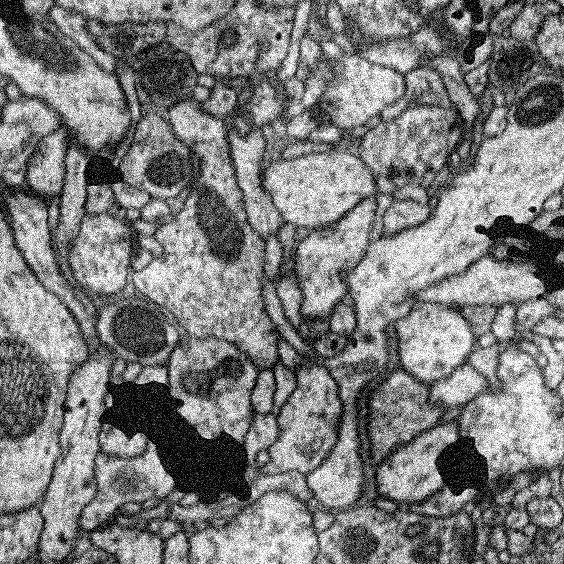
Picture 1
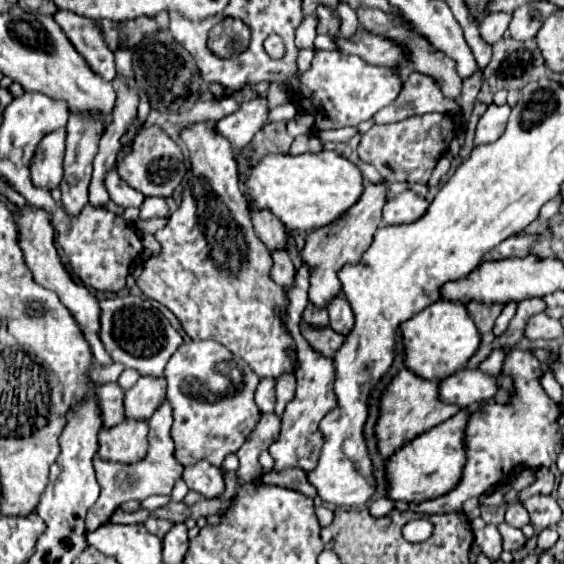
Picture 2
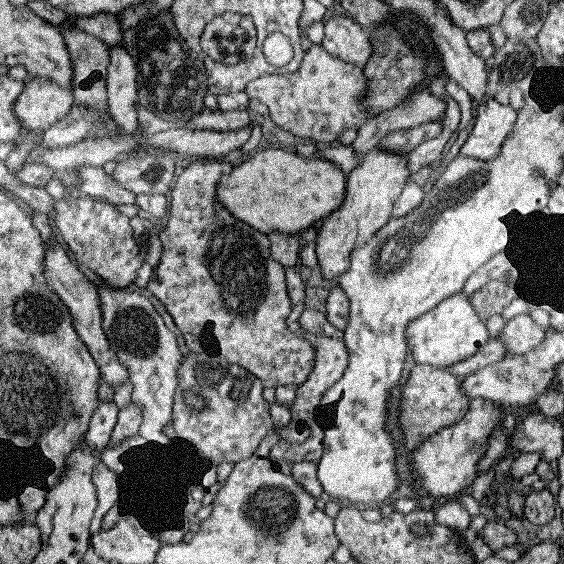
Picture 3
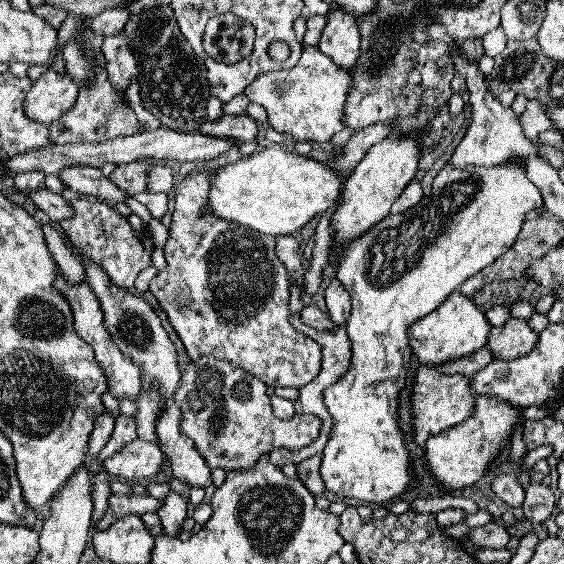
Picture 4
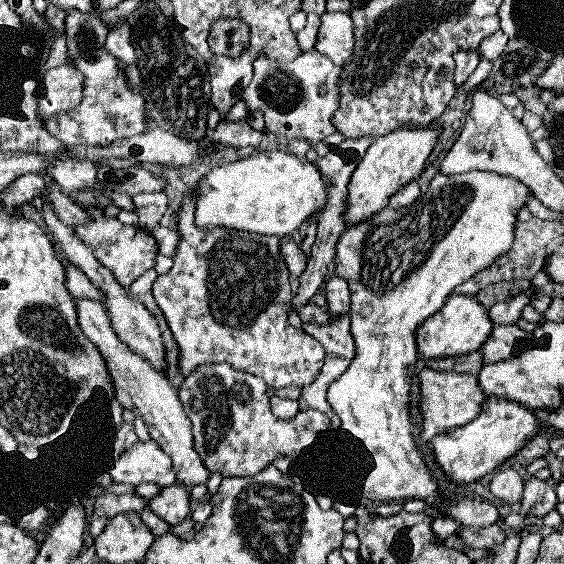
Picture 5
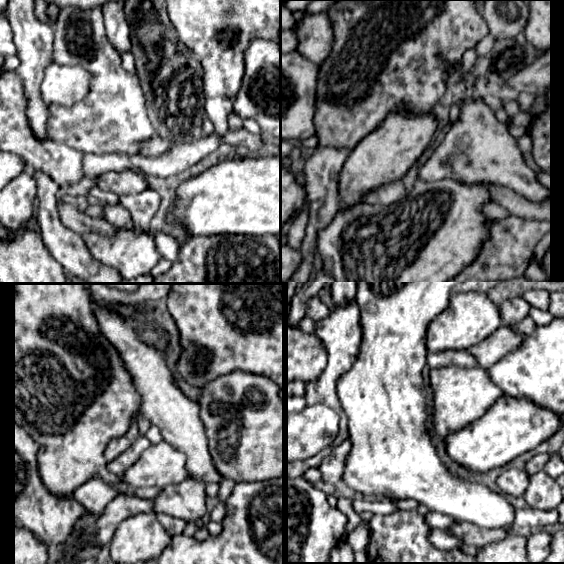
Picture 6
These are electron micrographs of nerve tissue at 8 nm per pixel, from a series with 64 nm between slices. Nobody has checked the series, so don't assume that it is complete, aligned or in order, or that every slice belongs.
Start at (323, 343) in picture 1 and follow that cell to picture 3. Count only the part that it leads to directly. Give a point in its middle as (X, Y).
(315, 322)

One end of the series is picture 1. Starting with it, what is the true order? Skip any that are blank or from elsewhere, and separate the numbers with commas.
1, 2, 3, 4, 5, 6

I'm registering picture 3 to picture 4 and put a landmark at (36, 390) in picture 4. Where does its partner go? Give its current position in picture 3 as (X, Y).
(36, 390)

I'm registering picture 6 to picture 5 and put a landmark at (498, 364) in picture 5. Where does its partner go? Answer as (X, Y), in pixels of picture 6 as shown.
(504, 361)

